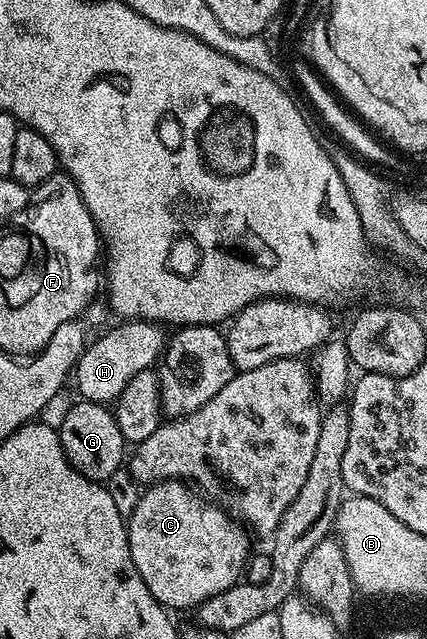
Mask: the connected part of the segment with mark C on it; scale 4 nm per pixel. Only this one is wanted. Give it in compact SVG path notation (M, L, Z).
M167 478L165 482L147 485L143 490L146 491L139 496L134 511L128 514L126 535L132 564L136 564L140 580L148 584L148 592L152 592L159 604L170 612L193 611L204 600L239 585L246 564L252 557L251 535L245 525L239 524L221 506L203 497L193 485L179 479Z

